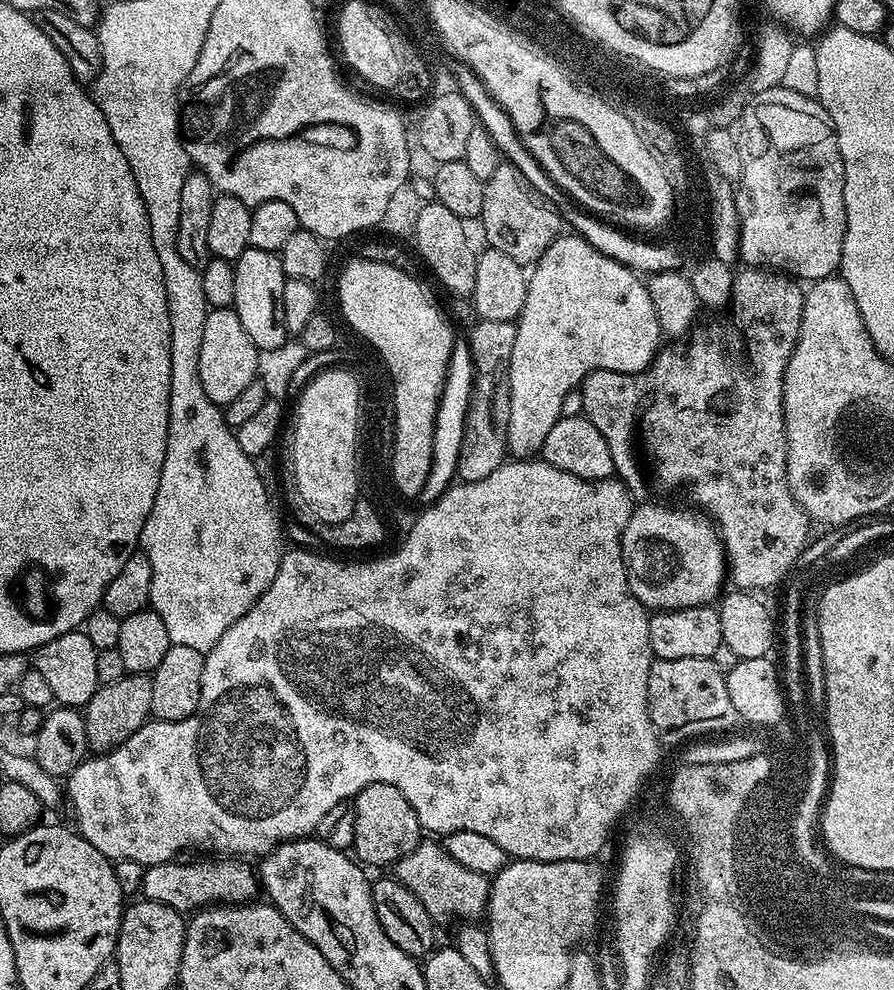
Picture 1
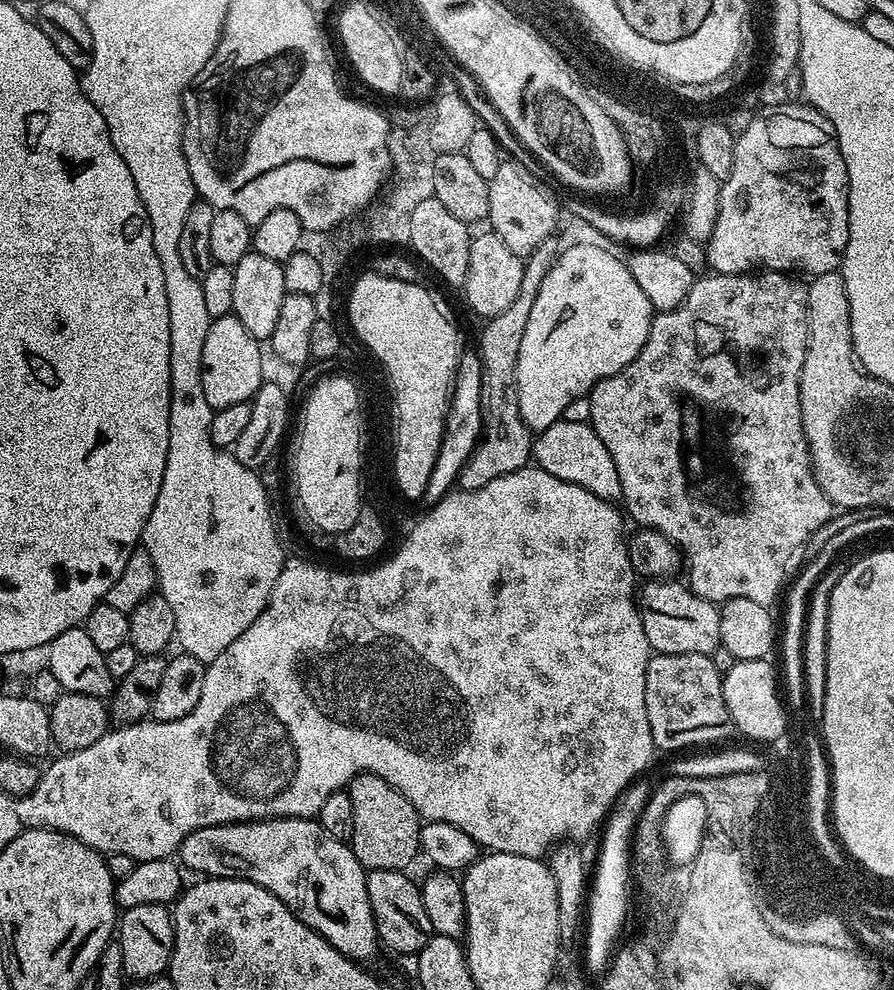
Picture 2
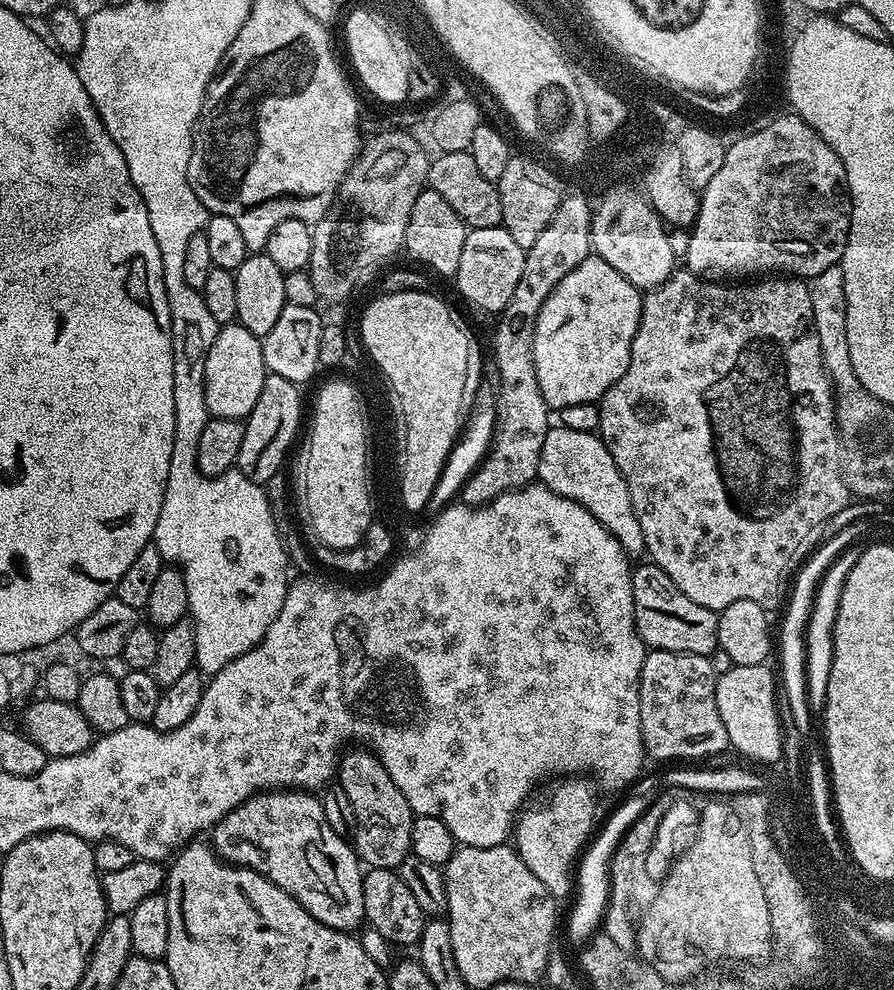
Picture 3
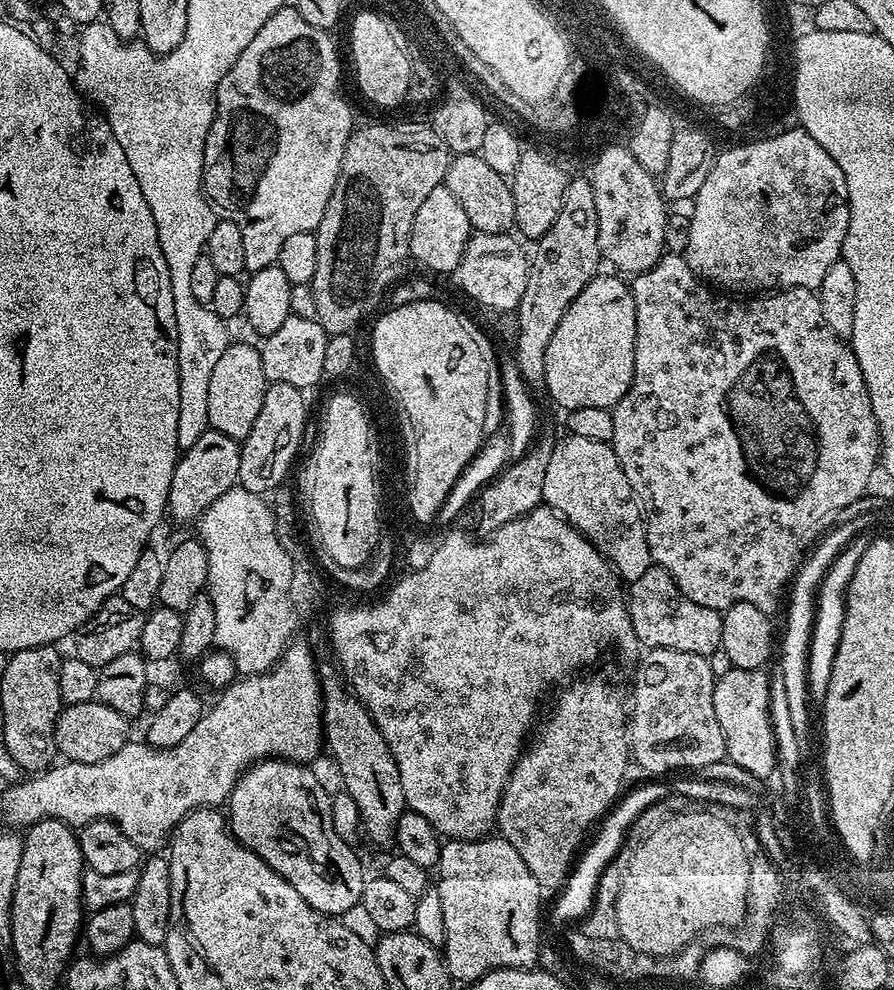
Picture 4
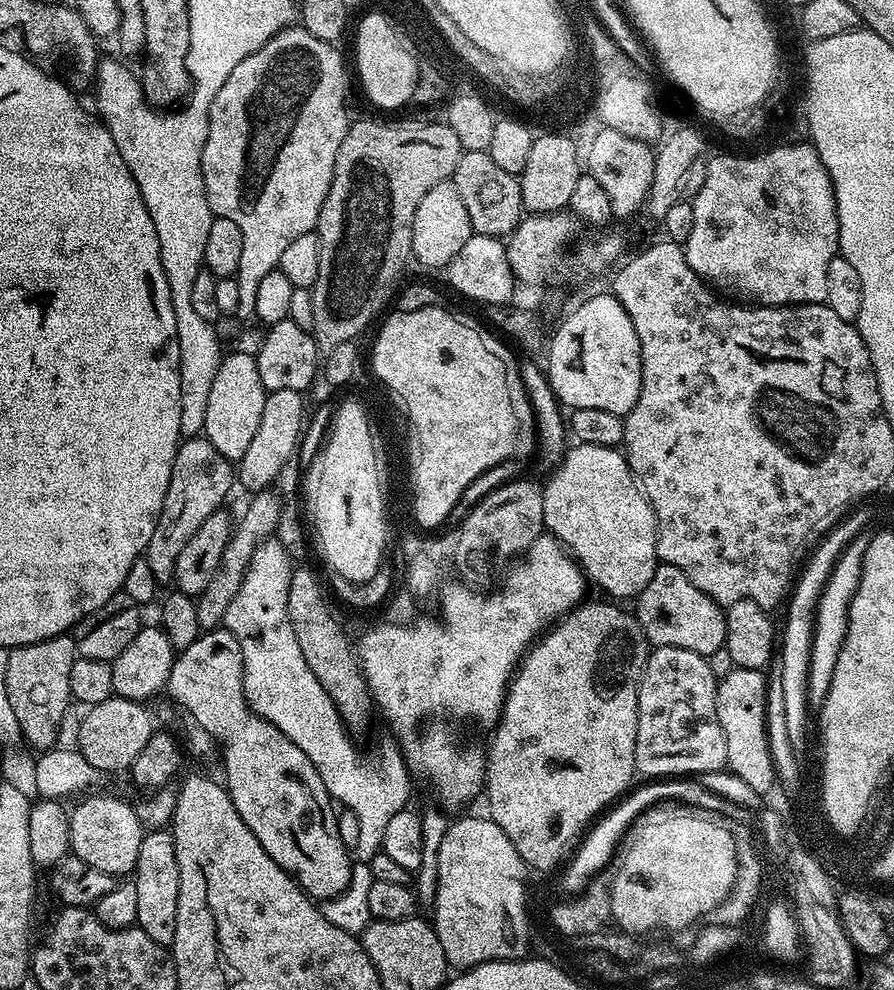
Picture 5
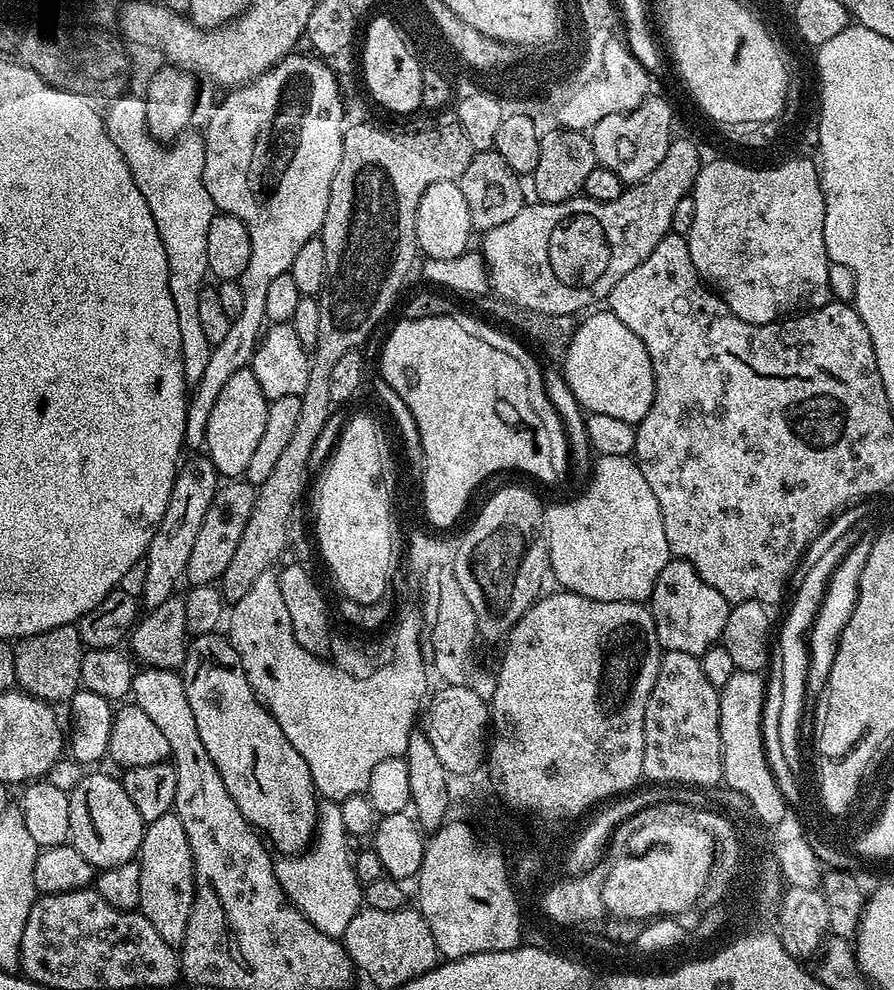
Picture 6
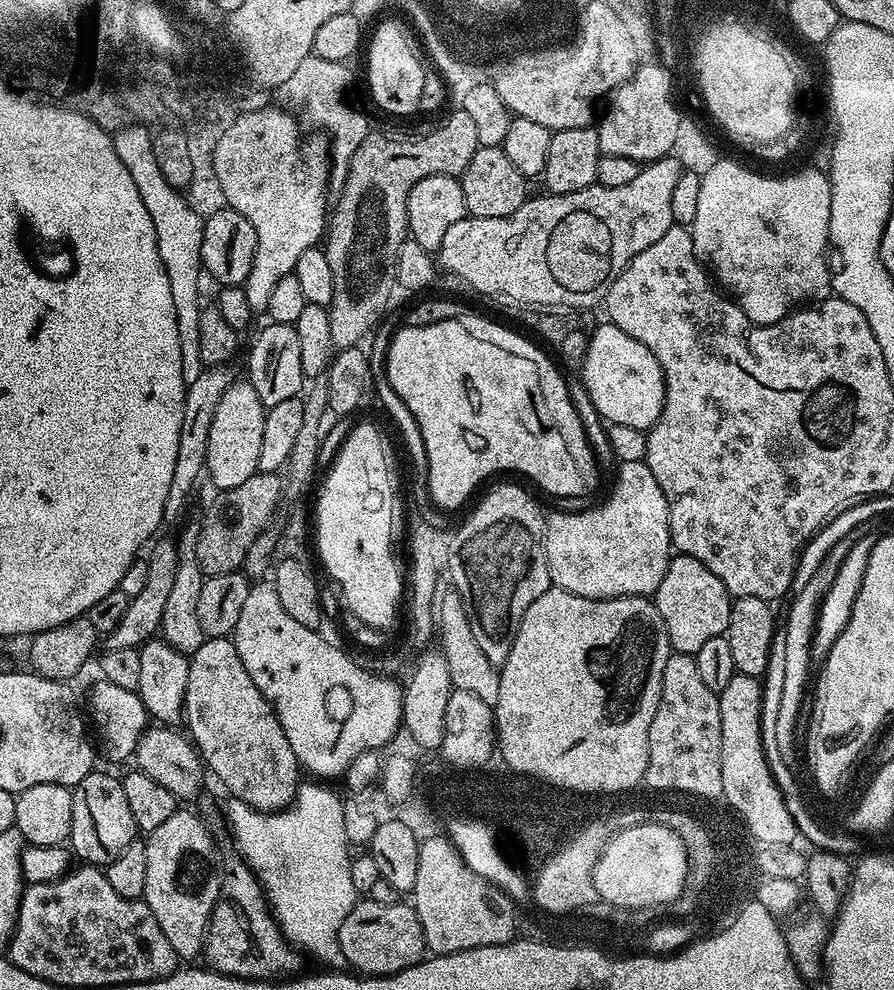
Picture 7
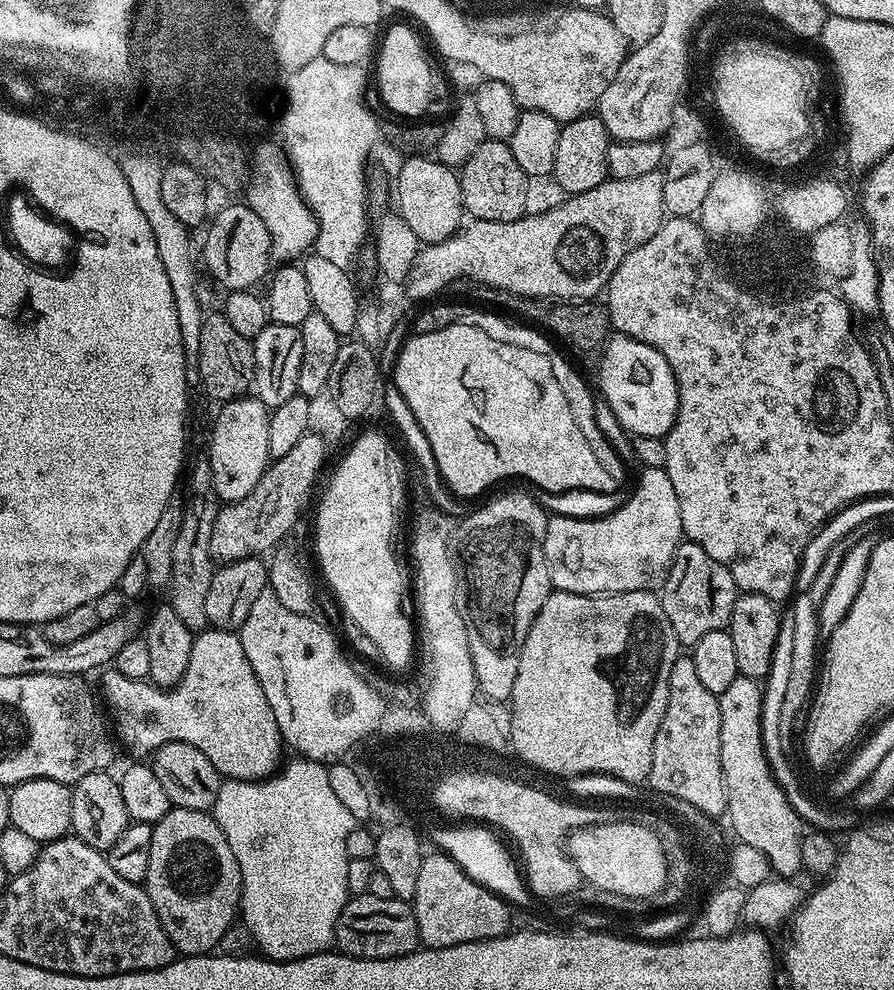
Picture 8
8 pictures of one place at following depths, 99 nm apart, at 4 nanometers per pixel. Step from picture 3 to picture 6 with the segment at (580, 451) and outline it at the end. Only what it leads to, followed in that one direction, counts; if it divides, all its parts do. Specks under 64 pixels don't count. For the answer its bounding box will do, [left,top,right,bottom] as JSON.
[544,455,670,602]

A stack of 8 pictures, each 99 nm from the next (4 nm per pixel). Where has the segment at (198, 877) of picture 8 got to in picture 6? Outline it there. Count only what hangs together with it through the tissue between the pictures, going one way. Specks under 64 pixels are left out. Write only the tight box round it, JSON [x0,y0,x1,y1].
[138,811,196,949]

